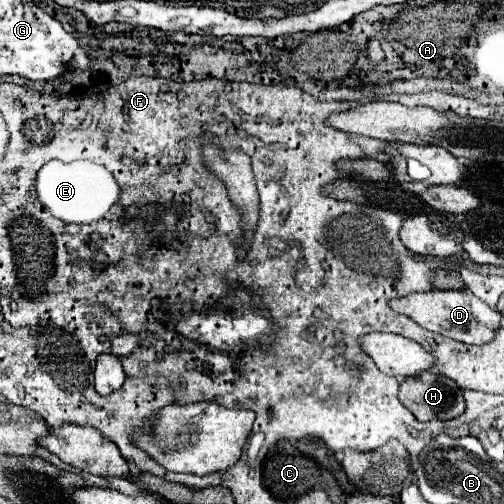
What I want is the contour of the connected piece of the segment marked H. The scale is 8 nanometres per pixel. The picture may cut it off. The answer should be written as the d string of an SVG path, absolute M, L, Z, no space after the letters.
M426 370L420 378L406 378L400 384L400 400L420 420L452 420L466 410L462 390L438 370Z

